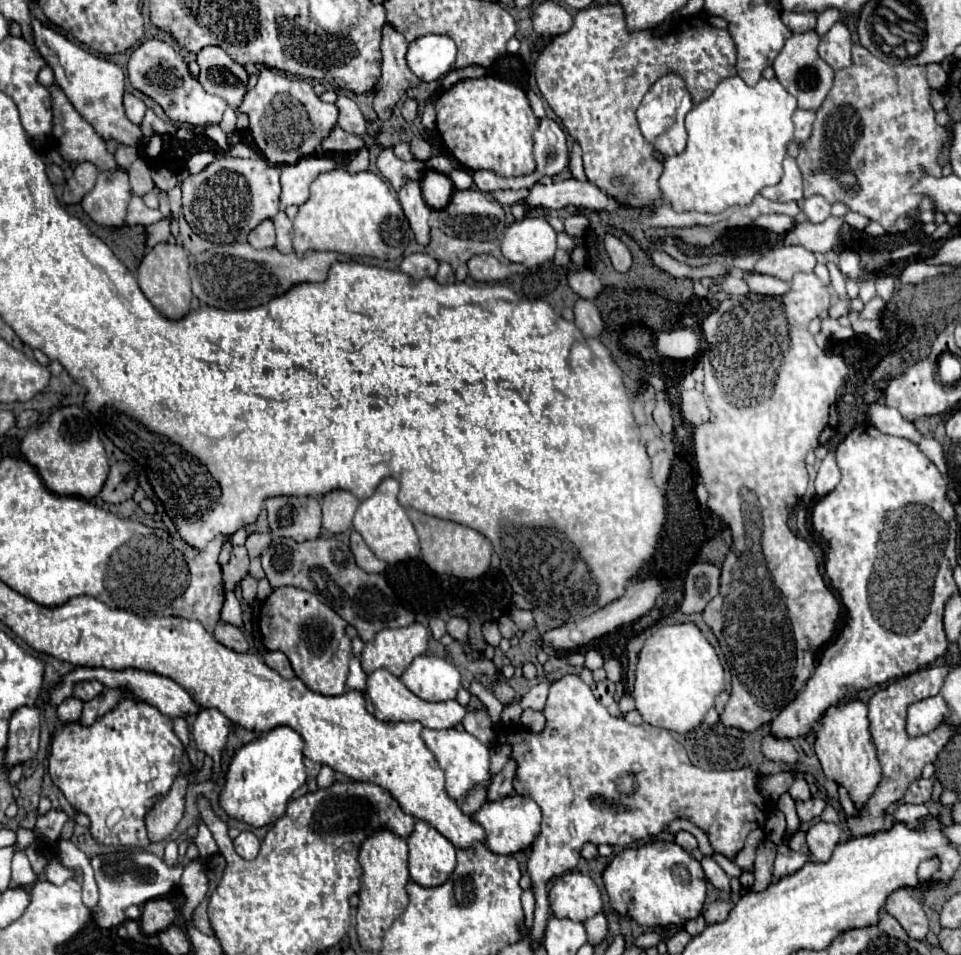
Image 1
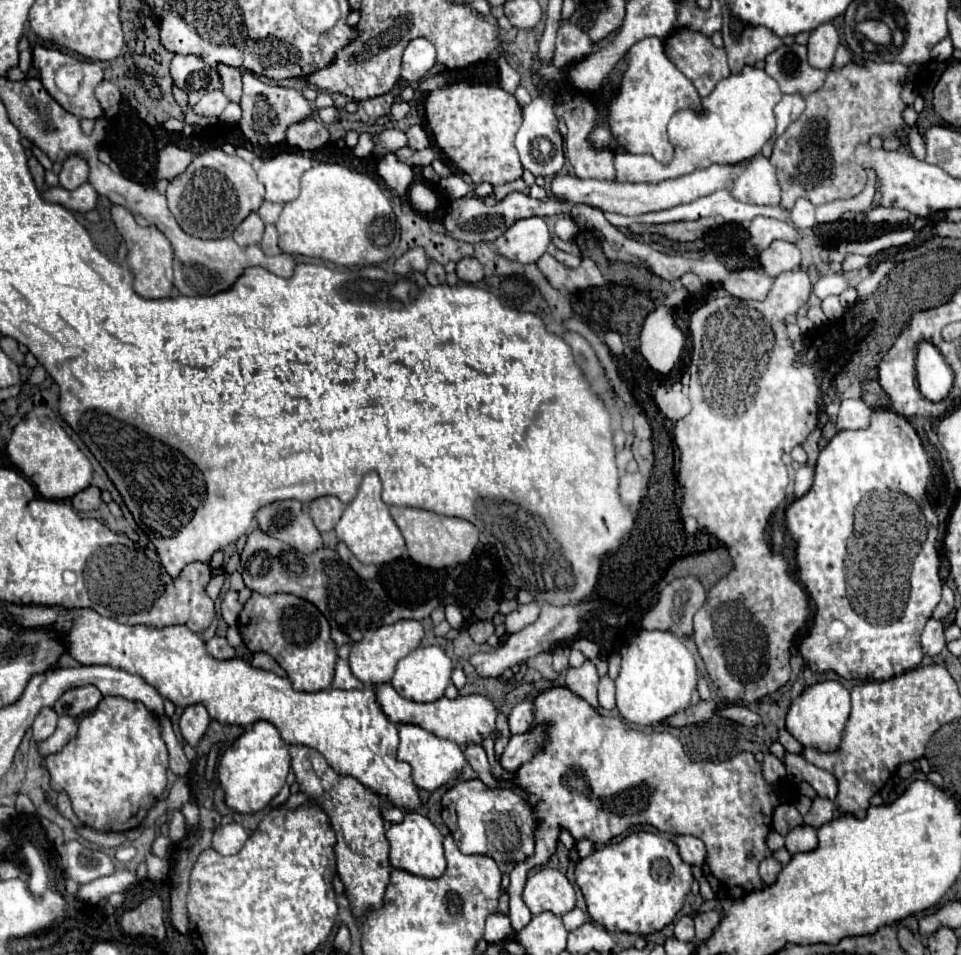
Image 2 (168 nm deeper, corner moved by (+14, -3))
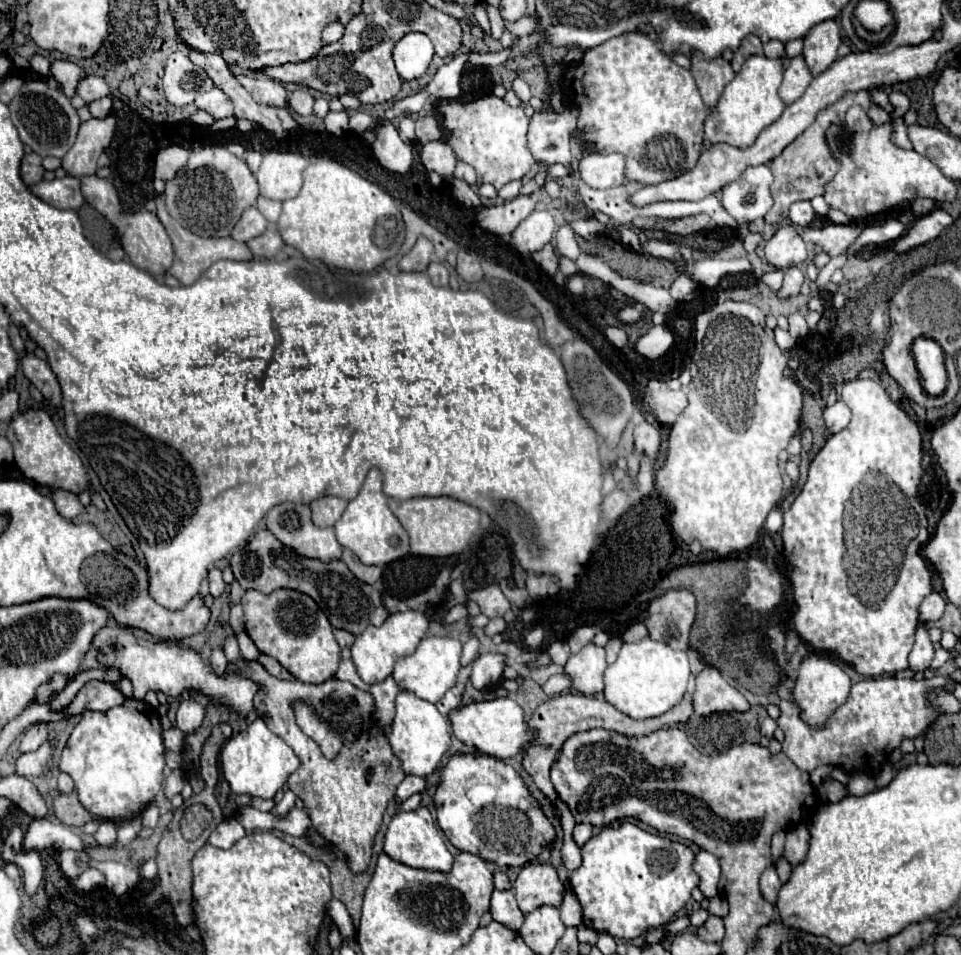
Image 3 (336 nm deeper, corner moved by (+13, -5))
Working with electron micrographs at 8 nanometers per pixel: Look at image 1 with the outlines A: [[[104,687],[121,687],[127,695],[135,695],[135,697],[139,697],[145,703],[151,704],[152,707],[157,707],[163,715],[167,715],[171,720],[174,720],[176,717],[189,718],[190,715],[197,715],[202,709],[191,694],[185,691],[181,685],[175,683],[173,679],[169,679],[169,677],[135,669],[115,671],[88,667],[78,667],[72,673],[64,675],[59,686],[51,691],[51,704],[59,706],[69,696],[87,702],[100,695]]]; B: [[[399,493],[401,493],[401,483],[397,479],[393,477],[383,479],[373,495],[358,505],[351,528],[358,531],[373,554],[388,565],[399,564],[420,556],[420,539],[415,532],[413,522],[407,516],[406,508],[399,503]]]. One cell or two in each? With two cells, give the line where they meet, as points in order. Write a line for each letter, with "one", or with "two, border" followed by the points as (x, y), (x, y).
A: two, border (104, 686), (96, 679), (78, 681), (71, 690), (72, 695)
B: one

